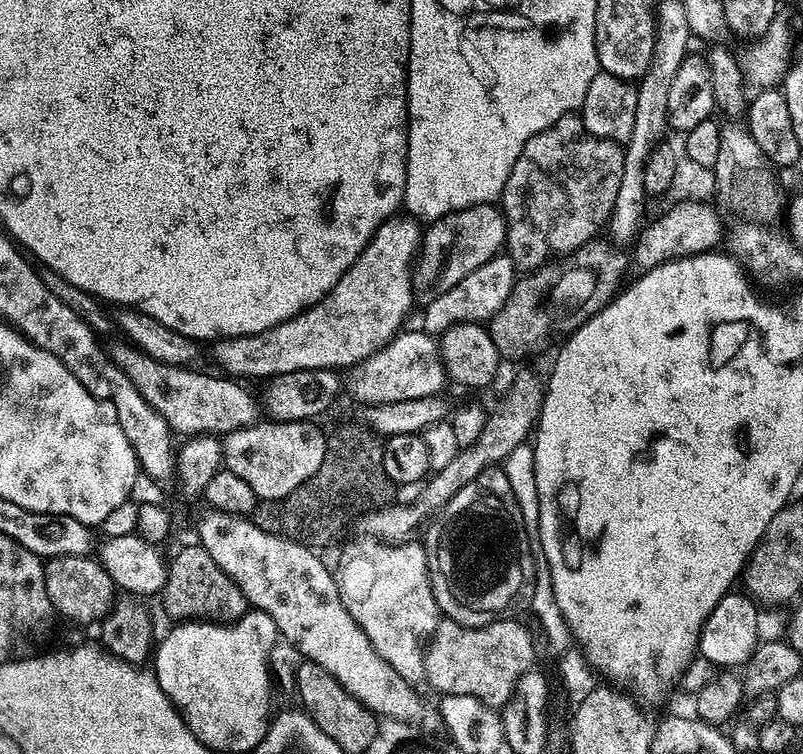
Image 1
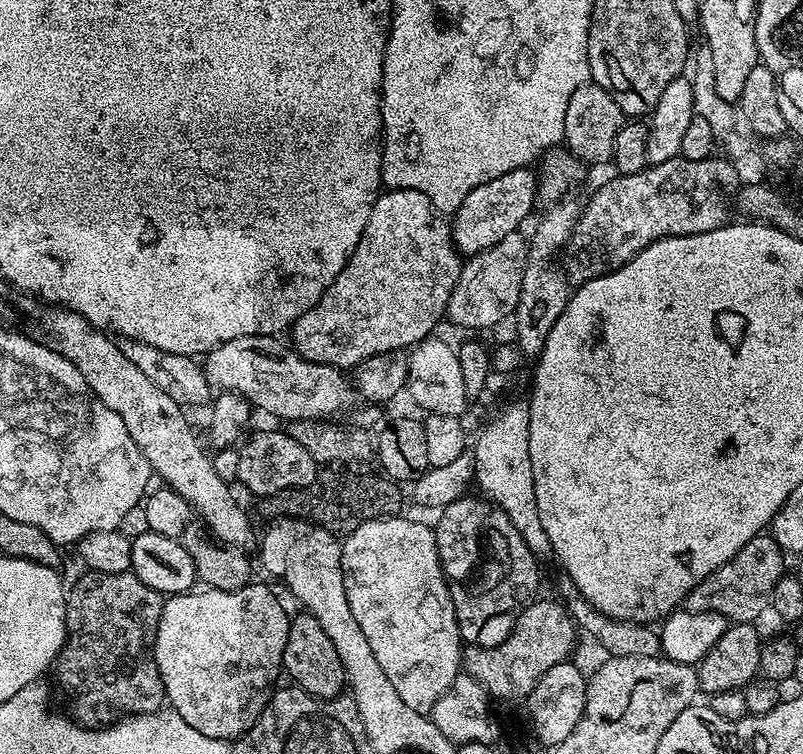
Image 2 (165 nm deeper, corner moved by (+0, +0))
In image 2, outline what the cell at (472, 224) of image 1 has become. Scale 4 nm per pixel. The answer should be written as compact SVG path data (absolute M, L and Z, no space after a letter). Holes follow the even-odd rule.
M525 166L510 170L490 182L470 190L470 194L466 194L466 198L462 198L458 210L450 220L452 241L456 244L457 252L465 257L476 256L479 252L490 250L490 246L498 246L498 242L502 242L502 238L506 238L506 234L514 234L521 231L522 225L520 223L531 214L532 207L537 207L538 204L536 198L536 178L537 173L531 167Z

